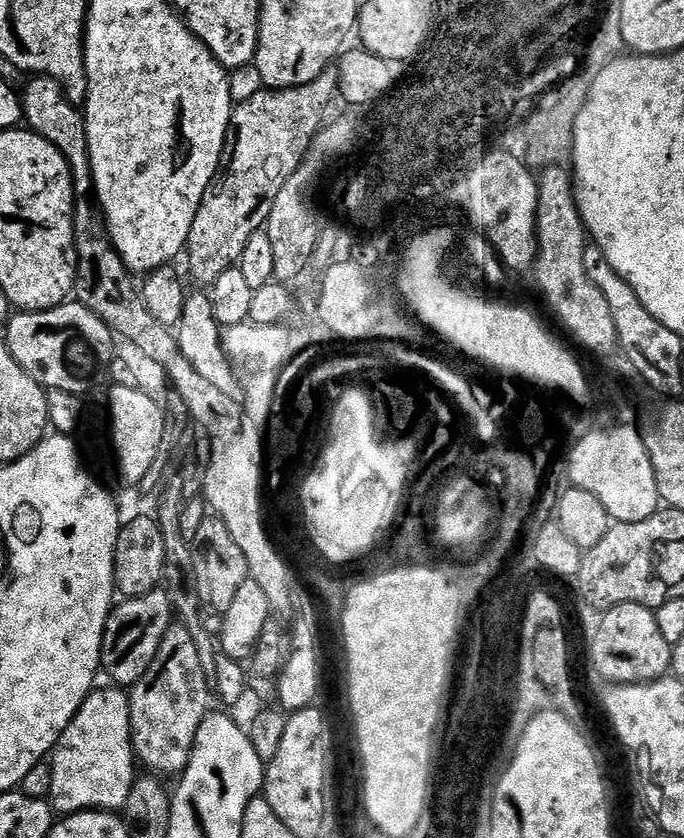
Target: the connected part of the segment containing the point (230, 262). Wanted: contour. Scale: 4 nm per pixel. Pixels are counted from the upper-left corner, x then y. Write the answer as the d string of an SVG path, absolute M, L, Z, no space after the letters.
M329 66L322 70L322 74L318 74L318 78L302 86L265 90L233 107L220 165L198 206L198 214L194 214L194 226L190 226L188 235L188 272L196 286L211 286L218 282L220 275L226 274L226 270L239 265L240 256L246 249L250 236L265 227L274 198L281 193L286 180L298 170L312 140L324 127L328 107L331 106L332 99L337 99L339 90L339 67Z

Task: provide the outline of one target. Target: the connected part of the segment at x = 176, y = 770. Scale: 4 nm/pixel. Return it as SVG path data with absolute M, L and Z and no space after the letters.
M180 622L173 623L166 630L162 642L158 646L158 654L154 654L154 662L142 674L137 684L131 685L128 705L130 706L130 726L132 727L132 750L141 765L149 768L149 773L157 777L179 777L184 767L192 757L192 747L198 734L198 726L202 726L205 716L210 711L208 705L208 692L210 696L210 678L201 667L198 659L197 647L190 638L190 633Z

